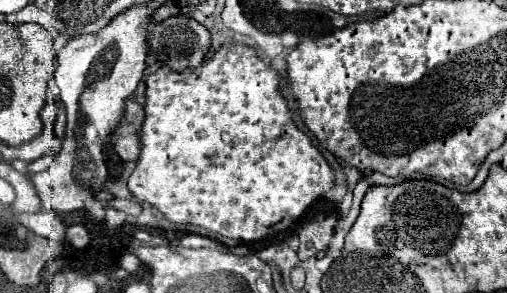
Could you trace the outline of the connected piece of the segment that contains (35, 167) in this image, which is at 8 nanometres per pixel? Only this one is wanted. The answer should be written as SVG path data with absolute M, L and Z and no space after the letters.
M45 154L45 156L29 162L29 164L27 164L27 170L29 170L29 174L39 174L39 172L47 170L47 168L51 166L51 162L53 162L53 156L51 156L51 154Z

